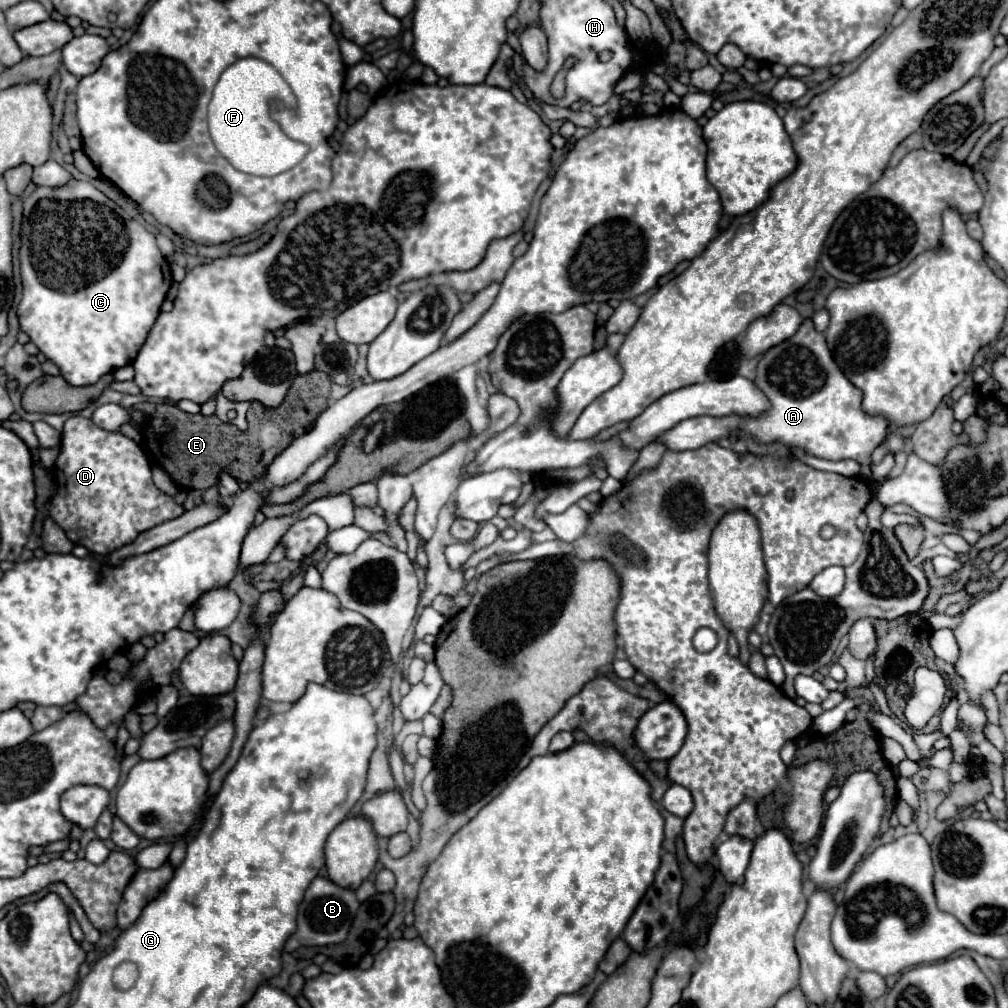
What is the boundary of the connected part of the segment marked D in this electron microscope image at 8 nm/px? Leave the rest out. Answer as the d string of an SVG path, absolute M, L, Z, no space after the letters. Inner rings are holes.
M72 416L64 424L60 454L54 464L54 478L56 496L52 498L50 516L58 526L64 528L74 544L86 546L92 554L104 556L124 544L130 544L140 532L146 532L156 524L174 520L184 514L184 508L180 504L174 504L170 496L162 494L154 486L148 458L132 438L124 436L122 432L108 432L92 424L92 420L84 416Z

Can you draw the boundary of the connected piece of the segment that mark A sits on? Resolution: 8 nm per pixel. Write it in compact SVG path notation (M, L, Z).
M804 320L800 330L784 340L782 344L770 348L758 364L756 386L770 398L772 408L758 418L744 416L698 416L676 424L674 428L662 432L654 438L672 452L684 452L704 446L726 436L730 430L740 428L752 434L758 442L782 442L804 448L808 454L826 460L856 460L860 466L870 466L874 448L888 434L886 416L870 416L862 410L864 392L856 388L836 366L832 354L826 346L824 334L818 334L812 320Z

